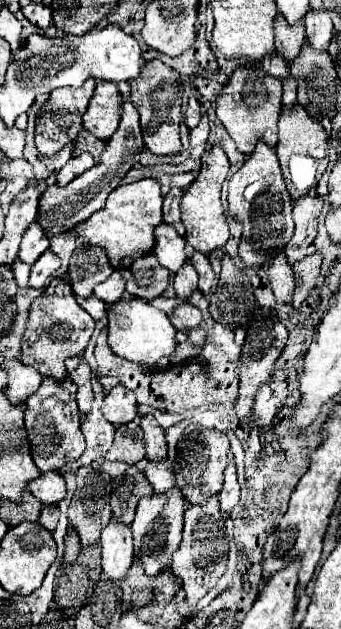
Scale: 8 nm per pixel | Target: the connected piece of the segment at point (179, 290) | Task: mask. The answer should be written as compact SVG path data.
M188 255L188 261L186 265L176 273L174 277L174 289L176 289L176 295L182 299L182 301L188 301L188 297L192 295L192 291L196 291L198 287L198 273L196 269L192 267L190 263L190 255Z

